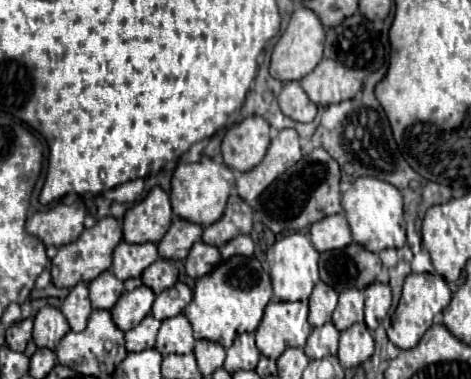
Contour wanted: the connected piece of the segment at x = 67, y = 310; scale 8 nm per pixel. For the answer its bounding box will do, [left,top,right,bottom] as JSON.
[62,283,92,331]

